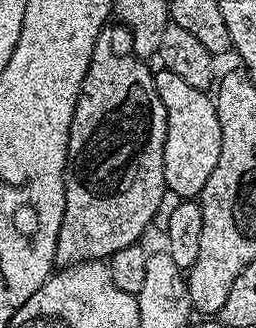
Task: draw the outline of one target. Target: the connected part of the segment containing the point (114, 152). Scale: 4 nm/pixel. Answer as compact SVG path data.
M100 40L79 88L67 145L67 175L63 177L65 212L55 253L55 264L59 268L107 260L113 252L136 245L147 225L154 223L161 196L167 189L163 163L167 135L165 104L161 104L161 96L157 96L152 67L147 67L150 65L144 59L127 54L118 54L106 40Z

